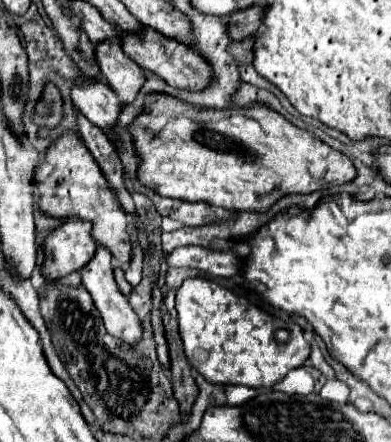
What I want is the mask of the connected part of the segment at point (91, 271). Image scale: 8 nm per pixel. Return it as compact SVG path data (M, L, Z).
M98 246L96 252L94 252L94 258L80 270L82 286L90 292L92 300L94 300L94 304L96 304L96 308L98 308L102 320L104 320L106 330L108 330L112 336L116 336L116 338L120 338L120 340L124 340L124 342L128 342L128 344L134 344L134 342L140 340L142 326L140 326L138 316L136 316L134 310L130 308L128 300L120 294L120 290L118 290L118 286L116 286L116 282L114 282L114 270L112 270L112 262L110 262L110 260L112 260L110 252L108 252L104 246Z

